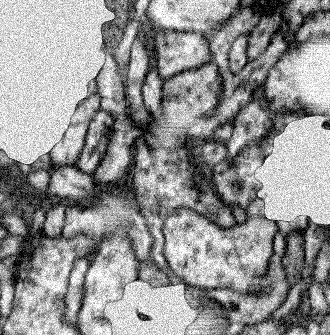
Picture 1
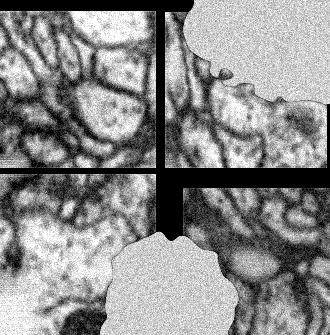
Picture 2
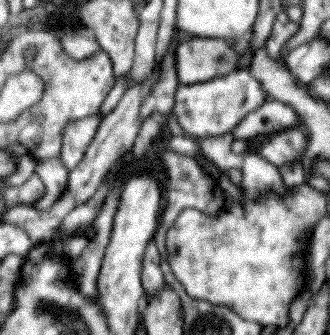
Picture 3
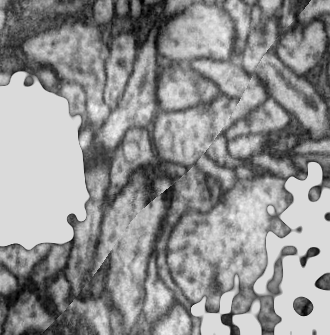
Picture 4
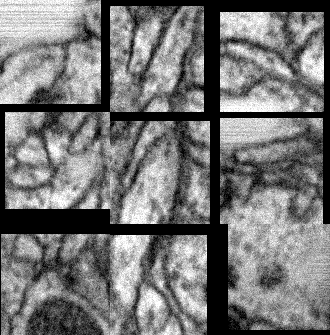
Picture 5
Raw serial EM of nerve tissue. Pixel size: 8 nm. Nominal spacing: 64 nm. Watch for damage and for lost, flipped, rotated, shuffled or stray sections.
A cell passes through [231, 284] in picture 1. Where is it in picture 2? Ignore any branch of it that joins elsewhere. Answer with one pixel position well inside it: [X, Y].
[56, 262]

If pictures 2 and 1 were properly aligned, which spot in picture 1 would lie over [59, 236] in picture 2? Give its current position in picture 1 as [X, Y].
[241, 228]

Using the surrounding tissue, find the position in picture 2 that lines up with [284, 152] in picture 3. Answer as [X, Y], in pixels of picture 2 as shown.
[24, 154]

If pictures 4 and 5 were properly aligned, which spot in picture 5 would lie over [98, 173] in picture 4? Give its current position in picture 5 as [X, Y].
[122, 147]

